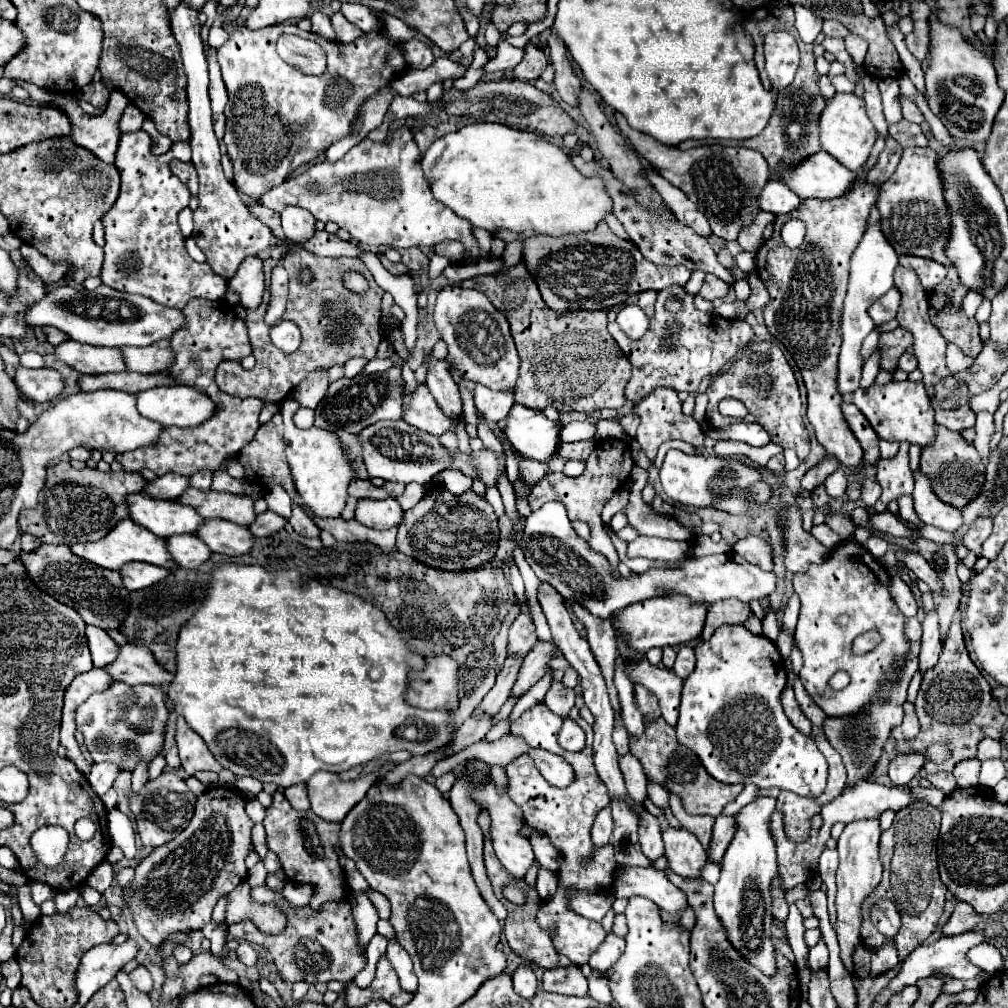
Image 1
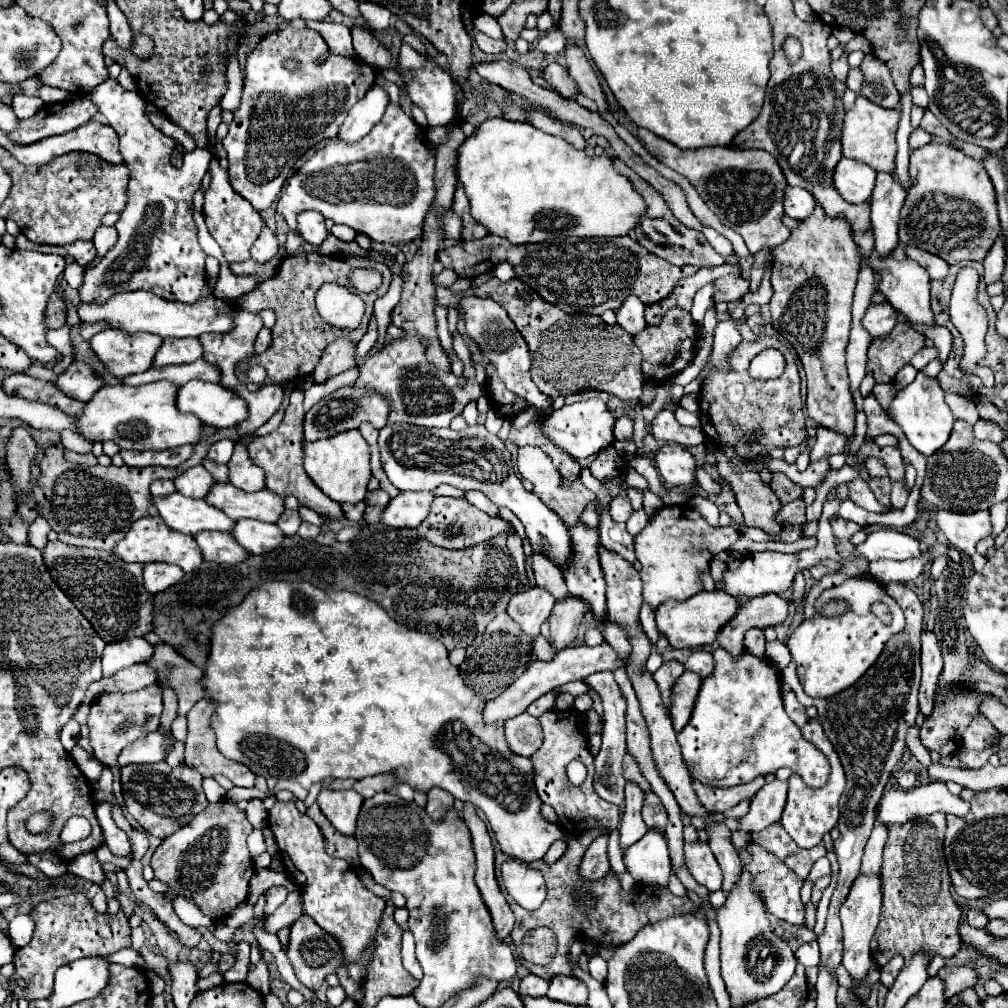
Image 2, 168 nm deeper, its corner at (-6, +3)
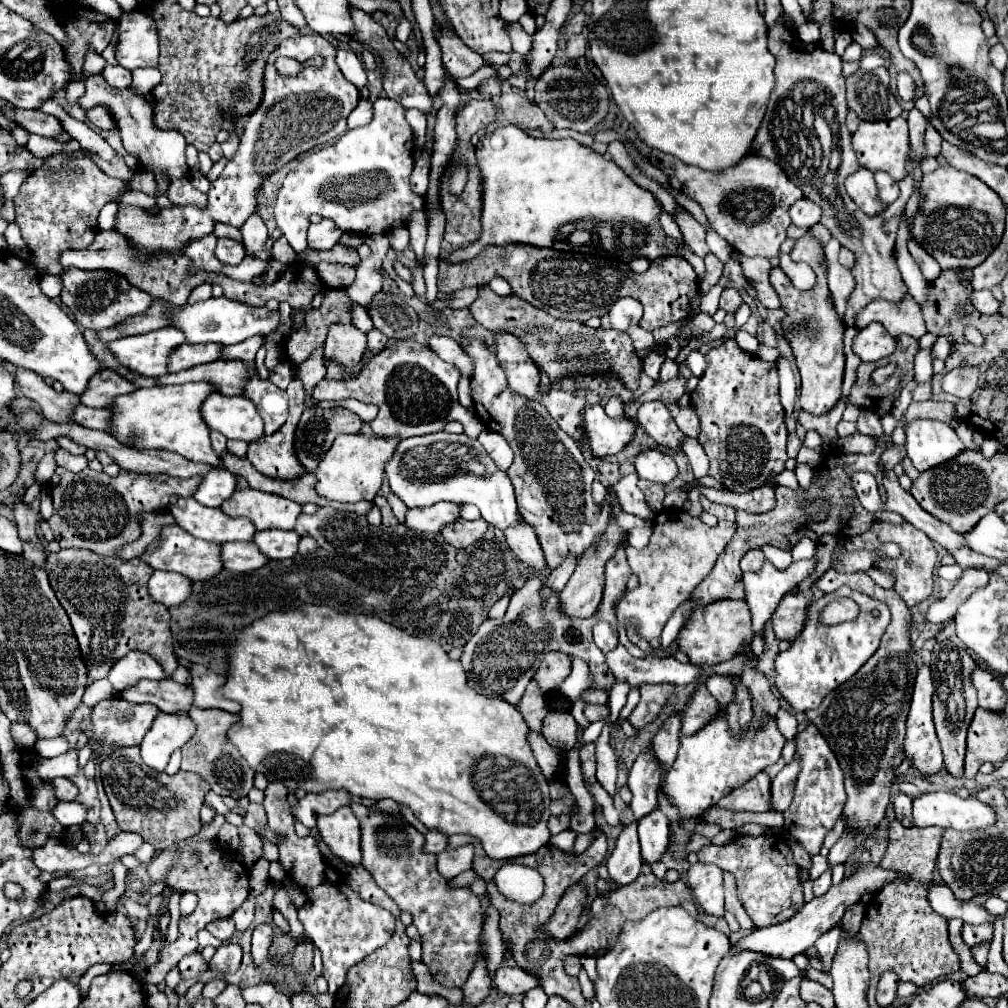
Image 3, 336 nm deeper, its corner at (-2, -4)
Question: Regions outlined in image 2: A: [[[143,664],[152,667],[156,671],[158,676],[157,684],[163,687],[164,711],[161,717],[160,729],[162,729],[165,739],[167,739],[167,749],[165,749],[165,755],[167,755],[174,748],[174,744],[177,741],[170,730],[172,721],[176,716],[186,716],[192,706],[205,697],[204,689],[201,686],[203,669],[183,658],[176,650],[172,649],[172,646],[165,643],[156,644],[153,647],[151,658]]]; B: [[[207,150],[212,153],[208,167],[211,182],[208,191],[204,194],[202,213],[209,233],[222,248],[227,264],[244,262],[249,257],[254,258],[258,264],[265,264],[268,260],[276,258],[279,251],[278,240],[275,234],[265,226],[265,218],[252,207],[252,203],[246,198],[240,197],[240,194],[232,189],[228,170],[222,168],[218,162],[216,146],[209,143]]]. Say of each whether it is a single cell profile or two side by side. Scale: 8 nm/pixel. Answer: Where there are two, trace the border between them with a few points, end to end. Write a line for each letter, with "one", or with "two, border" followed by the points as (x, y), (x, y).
A: two, border (163, 687), (168, 686), (174, 691), (177, 715)
B: two, border (265, 226), (251, 246), (249, 252), (251, 256)

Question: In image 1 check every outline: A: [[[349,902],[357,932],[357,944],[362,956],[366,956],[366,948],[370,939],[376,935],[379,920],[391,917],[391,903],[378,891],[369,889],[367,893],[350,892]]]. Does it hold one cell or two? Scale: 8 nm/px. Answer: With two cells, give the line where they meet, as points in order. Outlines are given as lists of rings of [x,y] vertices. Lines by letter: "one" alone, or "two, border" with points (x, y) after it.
A: two, border (367, 893), (377, 911), (379, 919)

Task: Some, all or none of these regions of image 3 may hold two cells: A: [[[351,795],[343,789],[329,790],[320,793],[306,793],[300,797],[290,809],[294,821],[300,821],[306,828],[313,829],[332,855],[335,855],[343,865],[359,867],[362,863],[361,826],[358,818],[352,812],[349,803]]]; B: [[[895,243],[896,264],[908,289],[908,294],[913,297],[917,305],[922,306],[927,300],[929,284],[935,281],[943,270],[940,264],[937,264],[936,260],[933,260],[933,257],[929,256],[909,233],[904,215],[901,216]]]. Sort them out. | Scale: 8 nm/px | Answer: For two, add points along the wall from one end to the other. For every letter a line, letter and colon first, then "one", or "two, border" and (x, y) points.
A: two, border (348, 806), (340, 806), (329, 814), (321, 815), (316, 820), (316, 830)
B: two, border (909, 233), (906, 242), (907, 250), (929, 283)

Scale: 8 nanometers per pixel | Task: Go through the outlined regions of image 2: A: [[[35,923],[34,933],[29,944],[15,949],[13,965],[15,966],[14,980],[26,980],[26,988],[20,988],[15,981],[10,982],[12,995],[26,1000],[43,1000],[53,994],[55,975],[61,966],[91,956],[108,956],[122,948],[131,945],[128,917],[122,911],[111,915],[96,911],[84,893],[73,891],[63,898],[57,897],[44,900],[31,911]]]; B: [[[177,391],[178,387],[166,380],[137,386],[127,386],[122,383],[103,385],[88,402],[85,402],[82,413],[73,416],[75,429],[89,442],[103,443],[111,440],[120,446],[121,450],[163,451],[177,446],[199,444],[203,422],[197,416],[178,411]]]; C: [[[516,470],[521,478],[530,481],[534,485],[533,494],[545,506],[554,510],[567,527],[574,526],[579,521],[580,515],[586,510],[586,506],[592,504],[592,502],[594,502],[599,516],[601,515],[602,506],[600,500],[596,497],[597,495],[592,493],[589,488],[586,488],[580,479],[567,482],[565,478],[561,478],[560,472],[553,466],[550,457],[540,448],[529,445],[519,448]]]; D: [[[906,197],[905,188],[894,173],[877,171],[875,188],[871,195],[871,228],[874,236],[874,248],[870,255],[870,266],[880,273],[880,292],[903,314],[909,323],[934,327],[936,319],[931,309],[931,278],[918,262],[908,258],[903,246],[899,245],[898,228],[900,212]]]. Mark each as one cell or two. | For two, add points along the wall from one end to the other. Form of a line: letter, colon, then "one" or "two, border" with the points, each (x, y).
A: one
B: one
C: one
D: two, border (898, 244), (884, 258), (879, 257), (873, 251)

